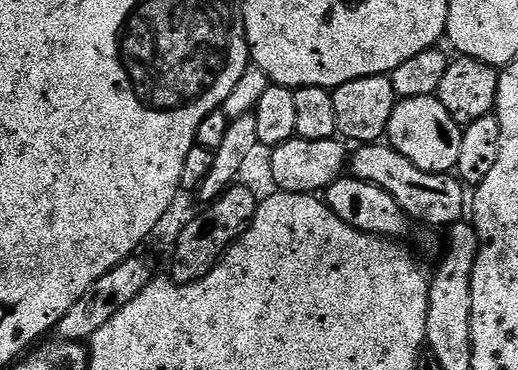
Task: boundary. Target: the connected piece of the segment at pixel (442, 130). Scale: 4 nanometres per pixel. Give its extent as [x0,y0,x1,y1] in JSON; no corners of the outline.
[386,95,463,175]

